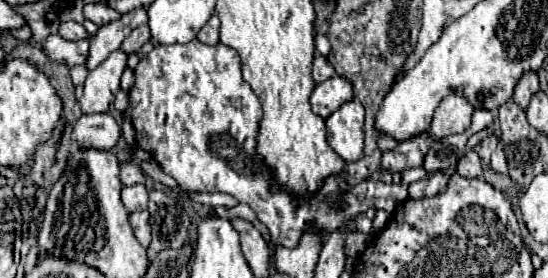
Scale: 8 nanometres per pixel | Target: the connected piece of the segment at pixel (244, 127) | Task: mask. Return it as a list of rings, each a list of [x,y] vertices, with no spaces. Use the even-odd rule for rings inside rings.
[[[193,39],[185,45],[155,45],[153,51],[135,67],[135,83],[129,91],[127,115],[131,117],[137,133],[137,147],[147,151],[161,165],[163,173],[177,179],[177,183],[187,191],[221,191],[233,195],[239,203],[247,203],[259,215],[259,221],[267,225],[267,229],[271,231],[271,241],[275,245],[293,249],[299,243],[301,235],[311,227],[317,227],[321,235],[329,235],[339,229],[349,229],[349,225],[355,223],[357,215],[365,213],[371,207],[393,213],[407,199],[405,185],[387,185],[379,179],[363,179],[357,185],[349,185],[345,181],[345,175],[331,175],[323,179],[323,185],[311,197],[297,203],[297,207],[295,197],[287,191],[271,191],[271,187],[275,185],[275,171],[263,161],[259,153],[255,157],[259,121],[263,117],[261,103],[253,89],[241,77],[239,53],[223,43],[211,47]]]

